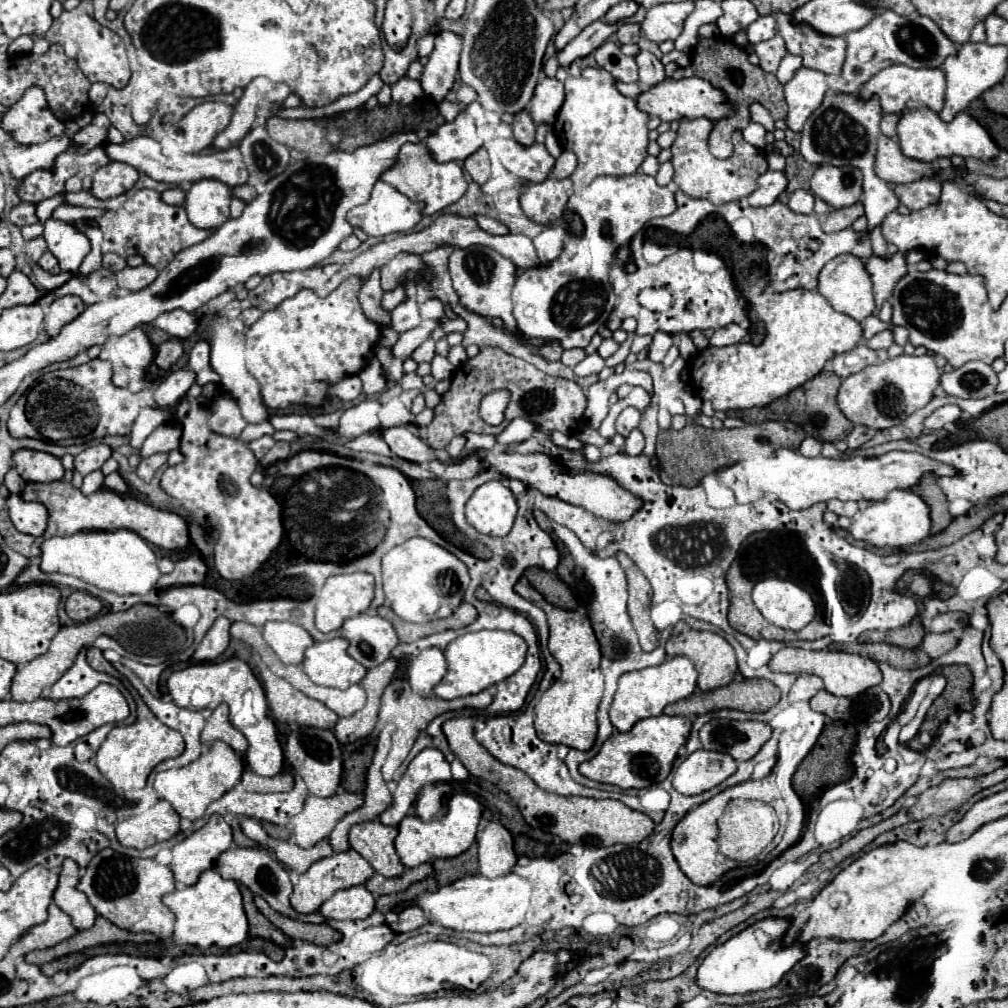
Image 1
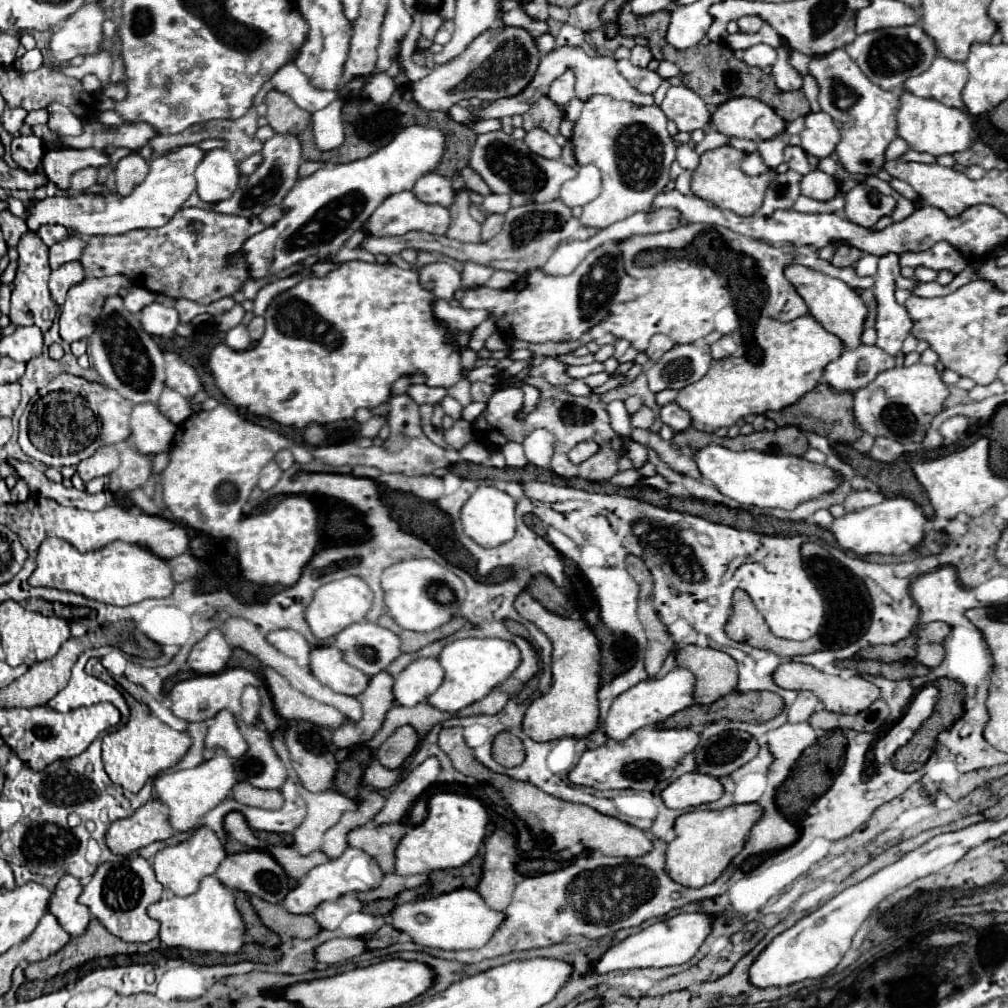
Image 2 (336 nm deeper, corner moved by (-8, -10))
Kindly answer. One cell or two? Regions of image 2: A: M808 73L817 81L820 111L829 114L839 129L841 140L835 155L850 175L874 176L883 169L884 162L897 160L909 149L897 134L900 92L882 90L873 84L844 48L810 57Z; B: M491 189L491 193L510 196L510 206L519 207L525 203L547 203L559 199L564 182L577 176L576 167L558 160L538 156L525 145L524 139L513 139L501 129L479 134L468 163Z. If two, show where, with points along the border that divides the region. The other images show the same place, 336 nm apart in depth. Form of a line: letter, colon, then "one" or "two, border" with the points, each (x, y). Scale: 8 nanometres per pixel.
A: two, border (898, 137), (885, 149), (883, 154), (886, 160)
B: one

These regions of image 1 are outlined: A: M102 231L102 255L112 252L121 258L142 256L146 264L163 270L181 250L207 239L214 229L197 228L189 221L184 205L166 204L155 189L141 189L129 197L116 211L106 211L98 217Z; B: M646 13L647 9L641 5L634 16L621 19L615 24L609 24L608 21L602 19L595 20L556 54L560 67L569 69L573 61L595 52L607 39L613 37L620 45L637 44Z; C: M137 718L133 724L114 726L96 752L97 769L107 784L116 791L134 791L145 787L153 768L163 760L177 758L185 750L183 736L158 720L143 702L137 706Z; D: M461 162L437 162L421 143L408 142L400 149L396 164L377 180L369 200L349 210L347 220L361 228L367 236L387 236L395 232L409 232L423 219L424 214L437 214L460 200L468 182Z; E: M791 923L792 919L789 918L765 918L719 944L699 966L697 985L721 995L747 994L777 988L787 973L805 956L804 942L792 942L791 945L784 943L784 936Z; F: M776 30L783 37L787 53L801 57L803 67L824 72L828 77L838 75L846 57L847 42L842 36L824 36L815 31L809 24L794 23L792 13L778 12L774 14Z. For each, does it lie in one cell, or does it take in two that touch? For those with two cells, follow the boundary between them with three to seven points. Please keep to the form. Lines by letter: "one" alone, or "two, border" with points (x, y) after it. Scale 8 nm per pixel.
A: one
B: two, border (640, 25), (636, 22), (625, 23), (614, 36)
C: one
D: two, border (380, 179), (390, 183), (410, 199), (420, 202), (423, 205), (424, 213)
E: one
F: one

